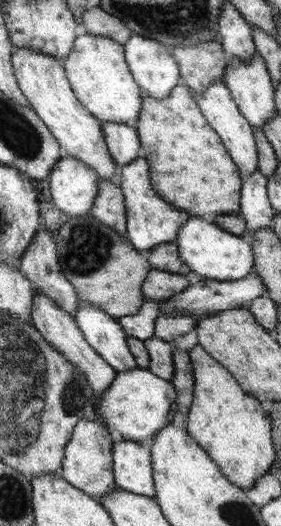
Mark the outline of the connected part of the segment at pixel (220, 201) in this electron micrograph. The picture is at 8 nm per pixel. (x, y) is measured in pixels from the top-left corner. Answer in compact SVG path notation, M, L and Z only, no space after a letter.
M180 84L170 97L144 97L136 129L147 152L145 156L151 162L151 180L155 182L155 190L181 210L211 218L223 230L243 237L247 234L248 225L240 215L243 175L231 160L226 143L221 142L219 134L207 122L193 89Z

